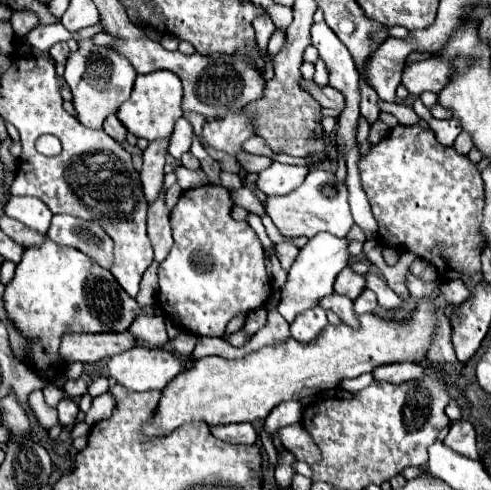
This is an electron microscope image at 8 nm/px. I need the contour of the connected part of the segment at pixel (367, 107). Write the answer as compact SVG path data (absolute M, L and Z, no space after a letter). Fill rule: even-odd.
M361 80L361 116L369 122L369 124L375 124L379 120L379 96L377 92L365 82Z

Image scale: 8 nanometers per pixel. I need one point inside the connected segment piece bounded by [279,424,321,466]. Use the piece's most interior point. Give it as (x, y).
(295, 438)

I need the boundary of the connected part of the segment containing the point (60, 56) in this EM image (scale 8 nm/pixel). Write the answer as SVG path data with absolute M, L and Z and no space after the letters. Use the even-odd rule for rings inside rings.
M57 42L57 44L49 50L49 56L53 58L53 62L65 64L65 62L67 62L67 56L69 56L69 46L67 46L67 42Z

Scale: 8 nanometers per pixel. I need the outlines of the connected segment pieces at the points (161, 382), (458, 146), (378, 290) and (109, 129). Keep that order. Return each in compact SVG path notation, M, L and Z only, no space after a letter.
M137 346L107 360L109 378L135 392L163 390L181 370L181 358L167 348Z
M461 132L459 136L457 136L457 140L455 140L455 150L459 152L459 154L469 154L469 150L473 148L473 140L471 140L471 134L469 132Z
M371 272L367 274L367 288L377 294L379 306L383 306L383 308L387 308L387 310L401 306L401 298L385 284L385 280L381 280L379 276L375 276L375 274L371 274Z
M111 114L111 116L105 120L103 130L105 130L105 132L107 132L115 142L119 142L119 144L123 144L123 142L125 142L127 128L117 120L117 116L115 116L115 114Z

